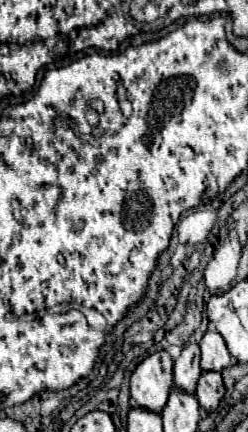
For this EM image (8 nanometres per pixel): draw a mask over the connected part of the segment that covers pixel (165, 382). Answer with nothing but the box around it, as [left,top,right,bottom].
[131,352,173,414]

